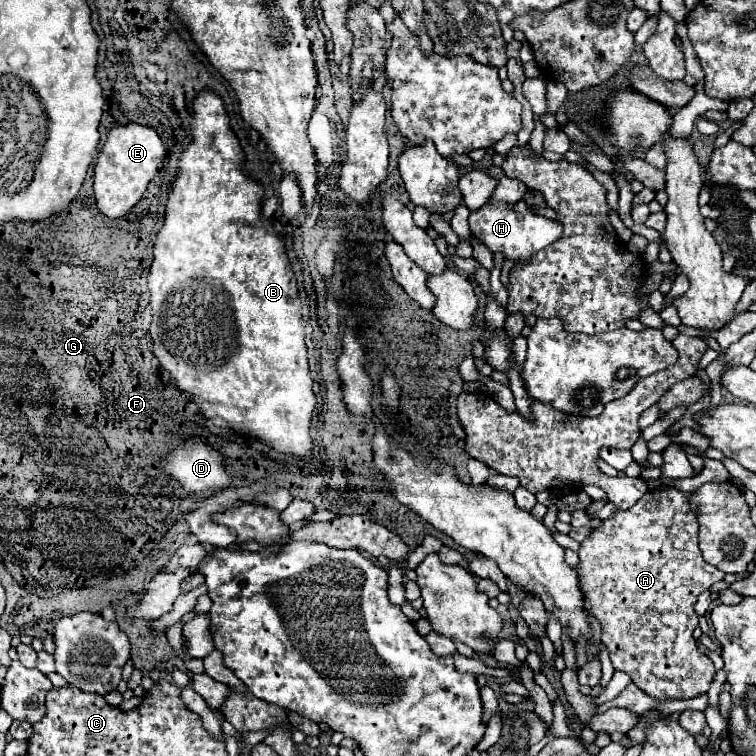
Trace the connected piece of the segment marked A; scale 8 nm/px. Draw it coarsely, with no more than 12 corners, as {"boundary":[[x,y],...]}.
{"boundary":[[648,489],[592,529],[578,587],[614,669],[654,699],[716,675],[690,497]]}

